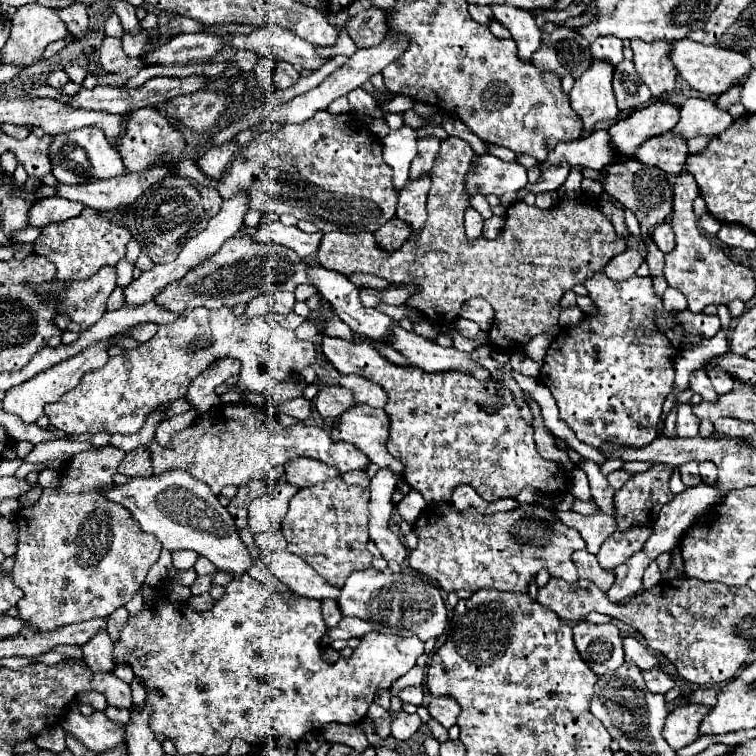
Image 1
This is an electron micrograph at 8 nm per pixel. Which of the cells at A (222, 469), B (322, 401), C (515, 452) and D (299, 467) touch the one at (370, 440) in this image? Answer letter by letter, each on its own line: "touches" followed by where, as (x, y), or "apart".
A: touches (352, 445)
B: touches (345, 411)
C: touches (388, 440)
D: apart

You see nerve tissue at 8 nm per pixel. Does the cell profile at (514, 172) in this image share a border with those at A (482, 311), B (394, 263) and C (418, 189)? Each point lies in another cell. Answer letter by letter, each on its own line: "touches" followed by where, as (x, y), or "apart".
A: apart
B: touches (464, 176)
C: apart

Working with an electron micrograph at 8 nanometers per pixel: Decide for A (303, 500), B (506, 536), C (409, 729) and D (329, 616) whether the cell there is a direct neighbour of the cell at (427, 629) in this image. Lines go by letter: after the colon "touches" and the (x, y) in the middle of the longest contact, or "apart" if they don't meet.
A: touches (352, 572)
B: touches (426, 577)
C: apart
D: touches (338, 607)

